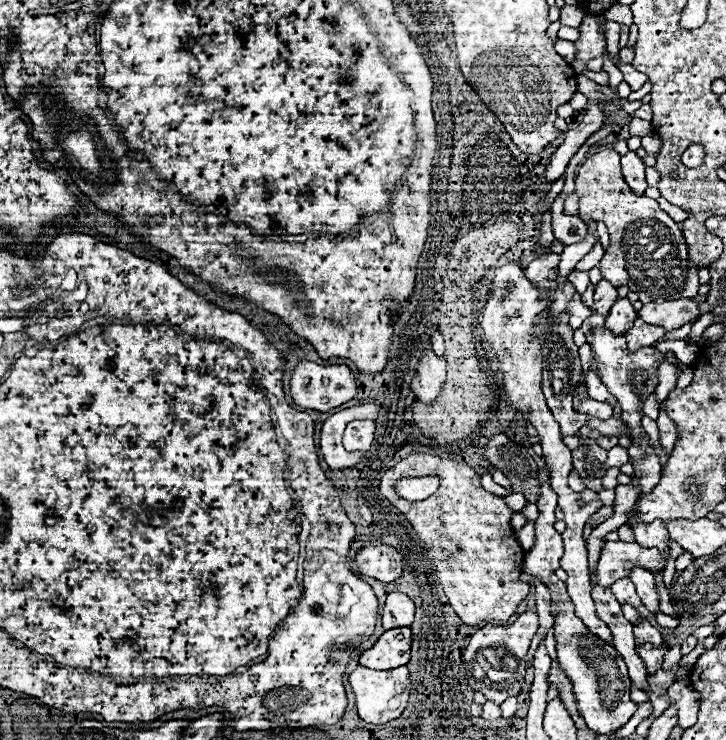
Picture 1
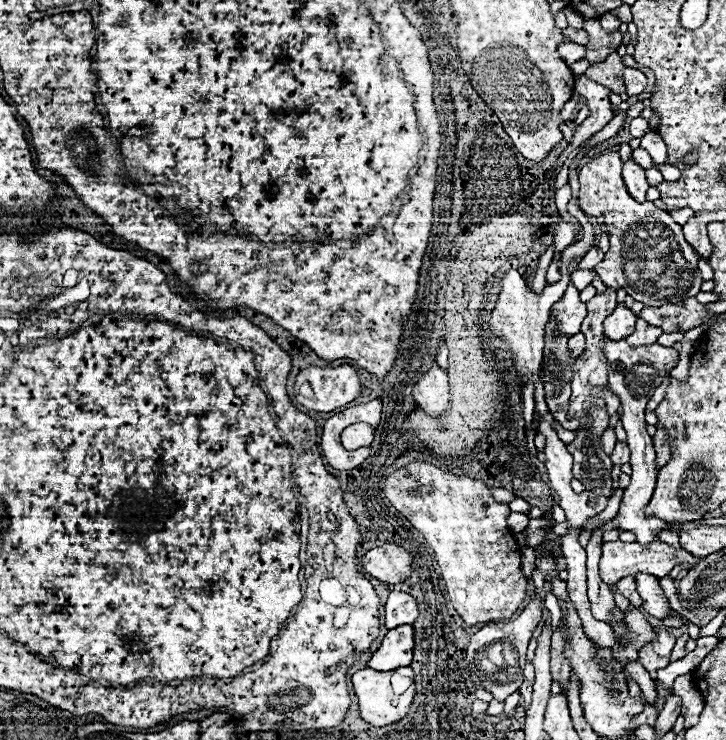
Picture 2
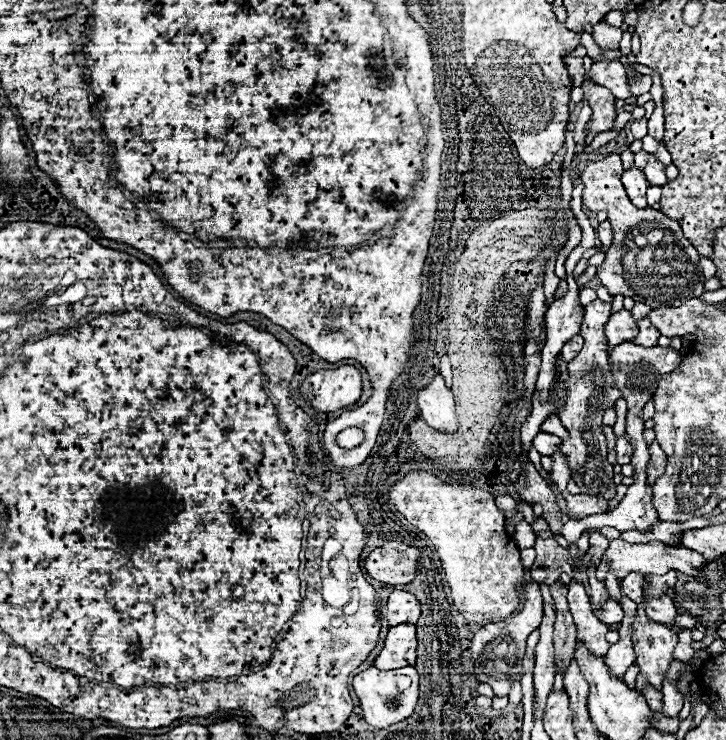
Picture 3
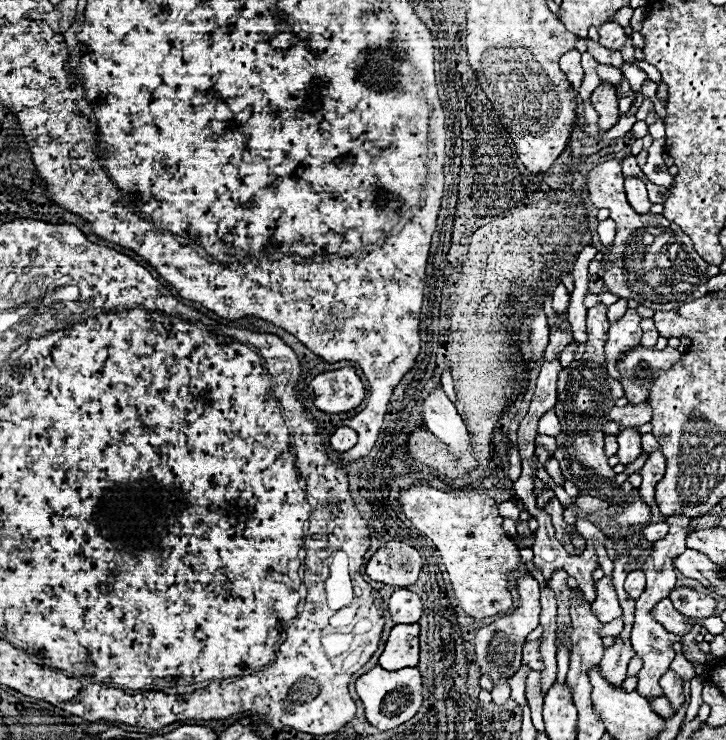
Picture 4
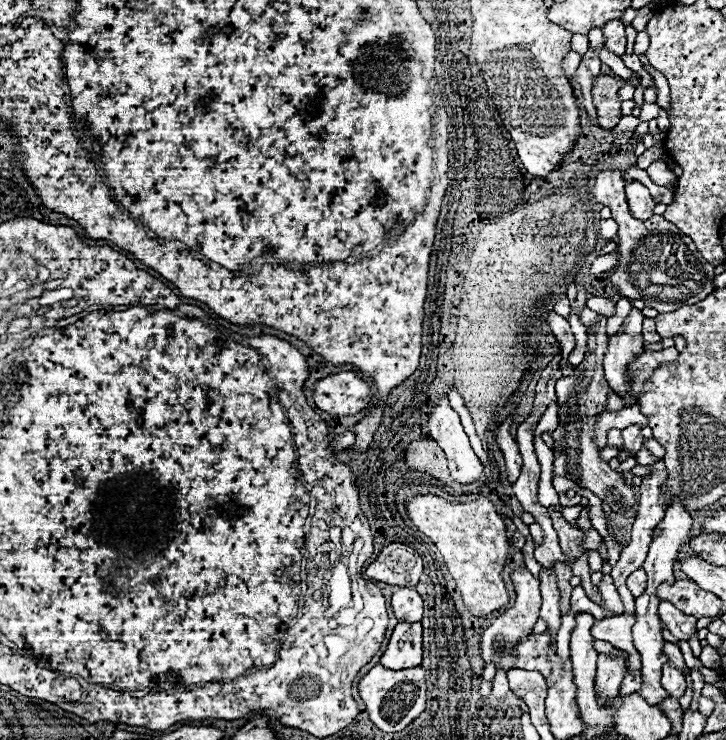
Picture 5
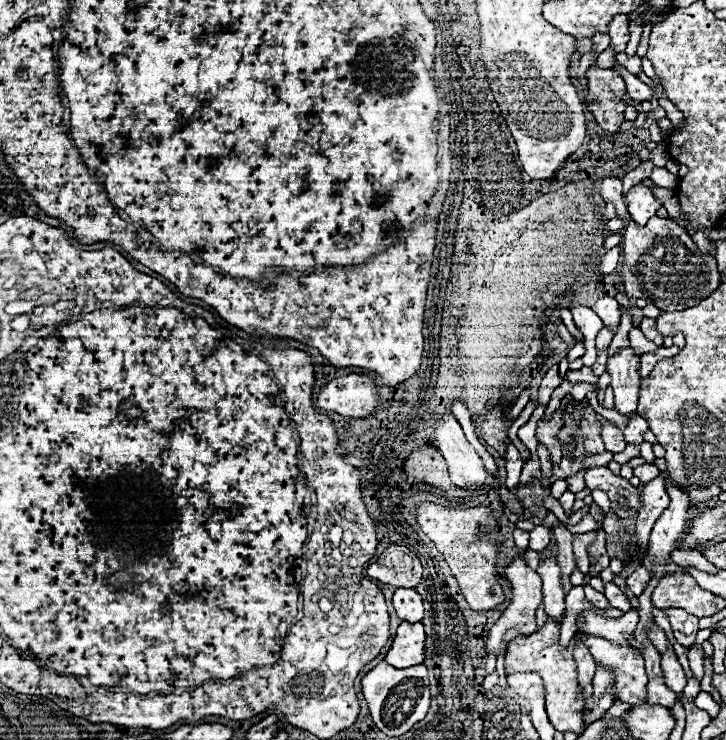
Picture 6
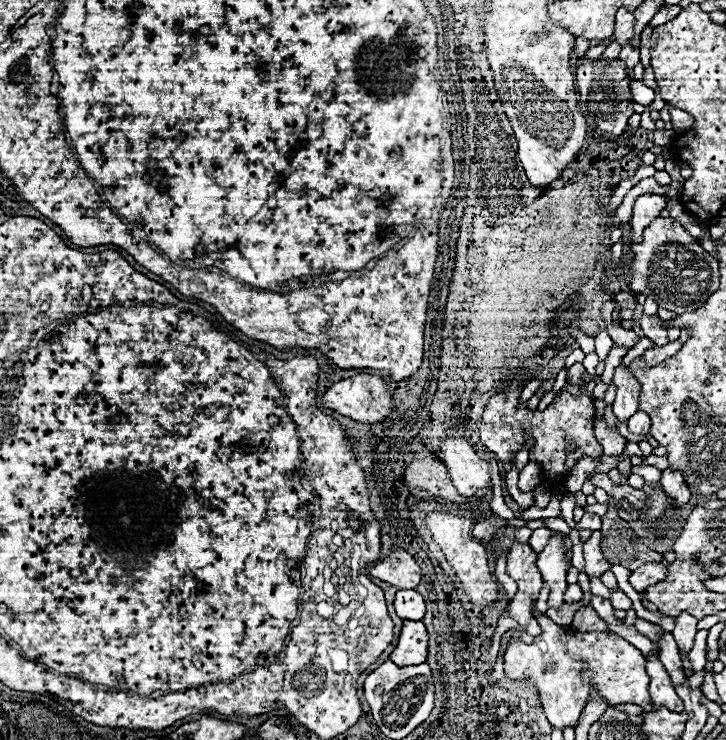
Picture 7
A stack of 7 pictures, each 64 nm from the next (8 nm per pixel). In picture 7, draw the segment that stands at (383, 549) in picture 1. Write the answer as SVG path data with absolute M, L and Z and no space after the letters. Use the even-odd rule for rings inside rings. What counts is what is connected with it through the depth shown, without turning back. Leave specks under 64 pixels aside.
M394 550L390 556L380 560L368 570L370 576L380 578L396 588L416 588L420 582L420 566L404 550Z

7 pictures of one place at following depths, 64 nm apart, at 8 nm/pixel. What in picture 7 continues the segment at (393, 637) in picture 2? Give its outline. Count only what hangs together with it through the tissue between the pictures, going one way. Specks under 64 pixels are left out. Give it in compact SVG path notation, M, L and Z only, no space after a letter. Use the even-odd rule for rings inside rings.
M404 620L400 640L396 650L390 654L390 660L400 666L422 664L428 656L428 632L422 622Z

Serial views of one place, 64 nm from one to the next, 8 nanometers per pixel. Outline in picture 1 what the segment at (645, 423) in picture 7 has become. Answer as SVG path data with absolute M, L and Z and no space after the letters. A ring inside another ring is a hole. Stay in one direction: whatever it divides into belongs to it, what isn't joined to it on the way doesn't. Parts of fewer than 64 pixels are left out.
M620 444L618 446L614 446L614 448L610 448L608 450L608 468L620 468L622 464L626 464L630 460L630 456L628 456L628 450L626 448L622 448Z

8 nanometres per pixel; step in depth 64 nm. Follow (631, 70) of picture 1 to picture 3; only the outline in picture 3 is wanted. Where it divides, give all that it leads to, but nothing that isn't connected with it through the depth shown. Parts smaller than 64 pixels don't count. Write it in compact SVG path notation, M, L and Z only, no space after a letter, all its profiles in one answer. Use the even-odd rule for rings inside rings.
M640 76L636 78L636 82L630 86L630 92L634 94L634 98L642 96L642 94L648 94L652 88L652 78L650 76Z

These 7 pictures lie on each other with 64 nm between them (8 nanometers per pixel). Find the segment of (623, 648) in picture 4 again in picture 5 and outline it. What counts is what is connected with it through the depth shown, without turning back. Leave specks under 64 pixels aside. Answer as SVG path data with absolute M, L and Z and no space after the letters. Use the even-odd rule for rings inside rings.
M598 656L598 672L596 672L596 700L600 706L612 704L612 700L618 696L620 682L624 678L626 664L624 658L608 658Z

